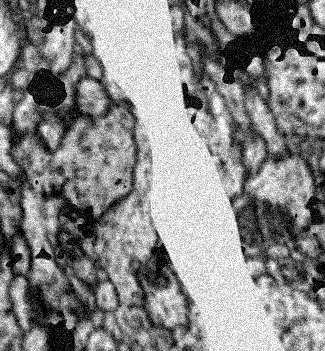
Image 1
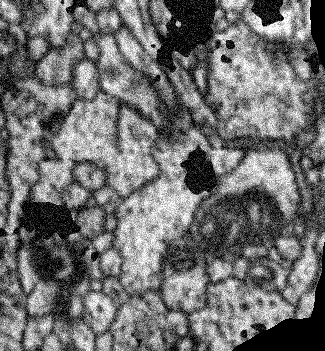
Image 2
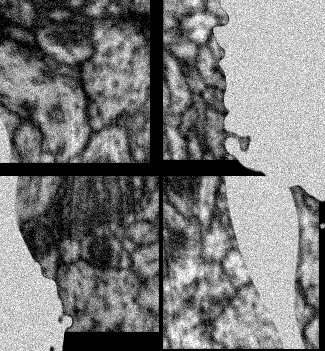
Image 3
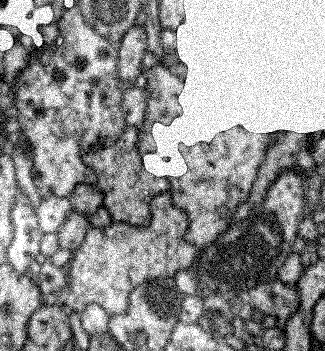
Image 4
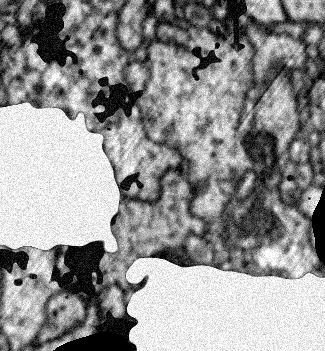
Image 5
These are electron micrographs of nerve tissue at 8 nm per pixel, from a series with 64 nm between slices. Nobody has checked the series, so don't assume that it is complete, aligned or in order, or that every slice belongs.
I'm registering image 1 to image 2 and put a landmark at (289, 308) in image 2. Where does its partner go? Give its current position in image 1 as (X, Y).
(324, 304)

